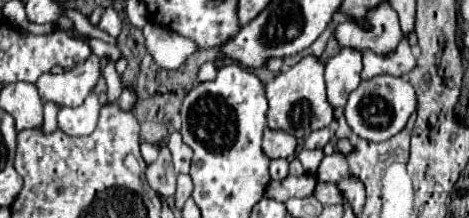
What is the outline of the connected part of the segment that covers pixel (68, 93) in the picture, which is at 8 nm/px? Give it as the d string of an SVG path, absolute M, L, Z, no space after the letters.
M90 55L82 65L72 67L60 75L56 81L54 73L44 73L38 81L38 93L42 101L52 101L58 107L78 107L86 99L86 95L94 89L100 77L100 59L98 55Z

